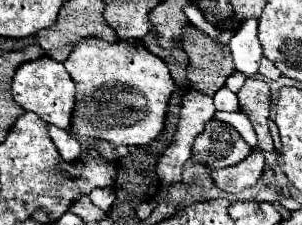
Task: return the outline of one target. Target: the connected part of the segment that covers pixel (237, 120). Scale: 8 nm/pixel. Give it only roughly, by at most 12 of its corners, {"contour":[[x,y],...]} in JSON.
{"contour":[[241,110],[217,112],[251,148],[257,146],[253,124]]}

